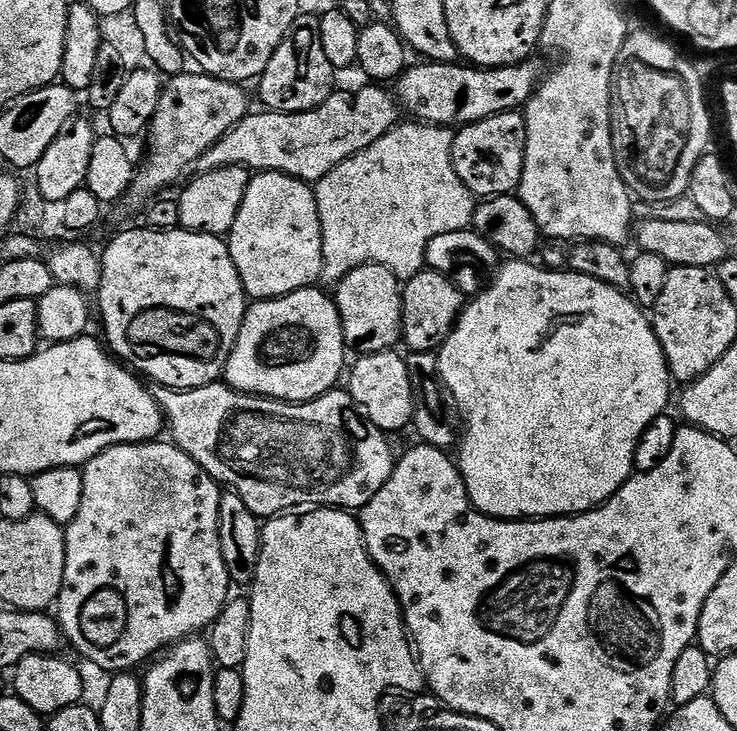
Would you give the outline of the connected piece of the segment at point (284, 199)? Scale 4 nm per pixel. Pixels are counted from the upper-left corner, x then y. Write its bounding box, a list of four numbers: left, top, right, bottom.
[226,172,324,300]

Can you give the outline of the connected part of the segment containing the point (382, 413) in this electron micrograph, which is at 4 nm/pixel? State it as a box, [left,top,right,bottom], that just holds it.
[346,350,416,434]

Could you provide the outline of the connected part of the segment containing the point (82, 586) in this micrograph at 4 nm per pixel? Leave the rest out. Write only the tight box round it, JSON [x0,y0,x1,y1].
[58,443,230,674]

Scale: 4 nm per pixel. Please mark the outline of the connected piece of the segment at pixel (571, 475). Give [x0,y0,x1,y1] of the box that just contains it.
[438,258,674,520]

